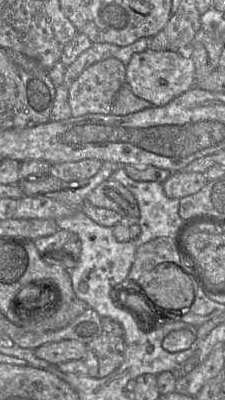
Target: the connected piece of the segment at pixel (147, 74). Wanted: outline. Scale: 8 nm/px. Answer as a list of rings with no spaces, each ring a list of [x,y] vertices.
[[[147,50],[134,54],[127,65],[126,85],[134,95],[161,107],[195,85],[195,65],[187,53]]]

